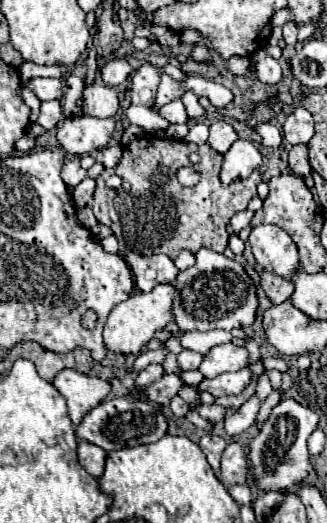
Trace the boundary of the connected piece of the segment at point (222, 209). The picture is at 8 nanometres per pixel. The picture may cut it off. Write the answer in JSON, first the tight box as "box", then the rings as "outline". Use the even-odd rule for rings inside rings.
{"box":[92,136,262,260],"outline":[[[158,136],[136,138],[124,146],[122,158],[114,168],[114,172],[122,178],[122,186],[118,190],[108,190],[100,178],[96,180],[92,206],[94,216],[98,222],[112,228],[122,252],[130,250],[142,256],[166,254],[172,260],[182,250],[190,250],[192,254],[196,254],[200,248],[224,252],[228,246],[226,226],[230,218],[248,206],[250,198],[257,194],[262,177],[255,170],[244,180],[222,184],[220,166],[222,154],[212,150],[208,144],[196,146],[184,140]],[[196,148],[202,154],[202,162],[196,168],[202,180],[196,186],[182,186],[176,178],[176,172],[188,164],[186,156]]]}

